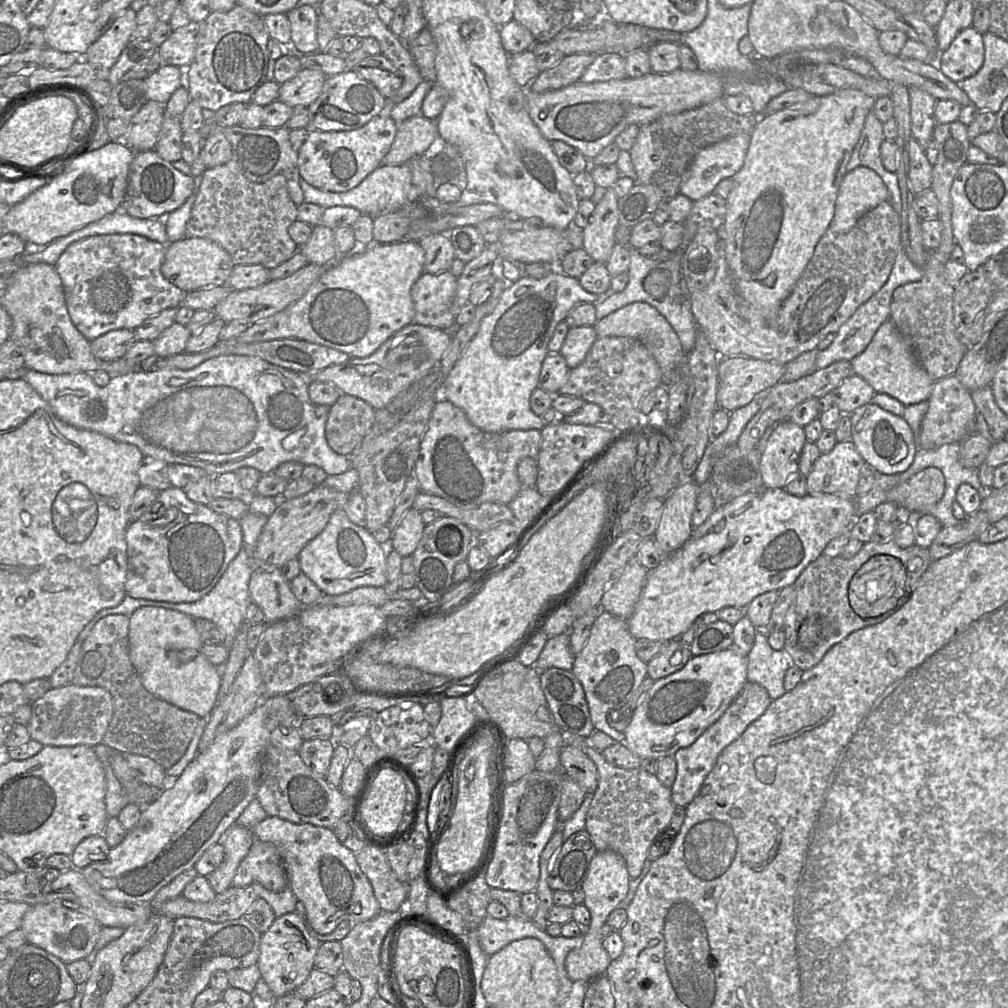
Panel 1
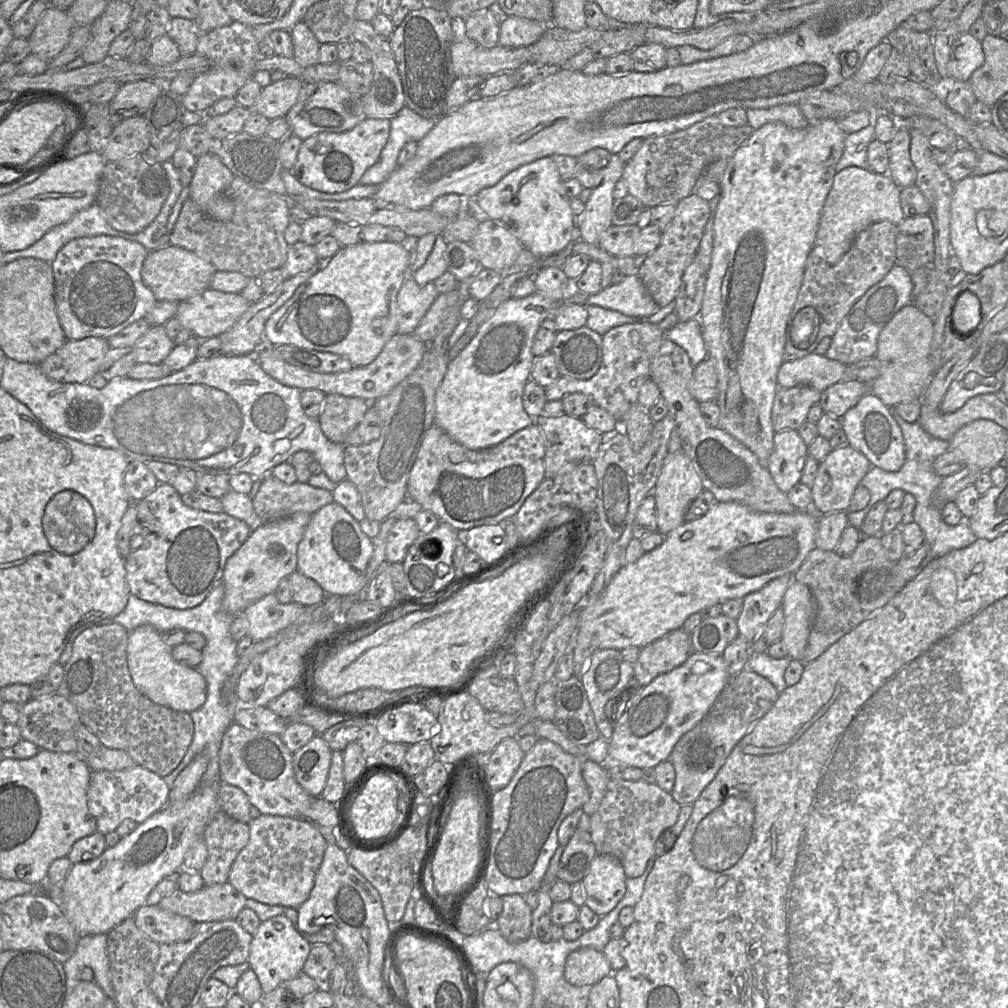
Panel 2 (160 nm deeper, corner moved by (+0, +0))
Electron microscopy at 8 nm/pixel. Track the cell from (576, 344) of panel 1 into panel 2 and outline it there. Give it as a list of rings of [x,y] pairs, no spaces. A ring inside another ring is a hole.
[[[586,326],[559,331],[551,348],[561,377],[586,380],[600,368],[602,336]]]

